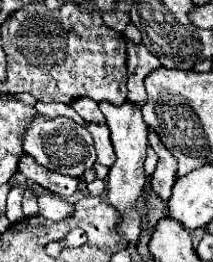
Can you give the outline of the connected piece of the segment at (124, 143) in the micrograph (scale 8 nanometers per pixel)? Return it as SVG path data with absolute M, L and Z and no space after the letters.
M101 102L99 104L109 130L111 130L111 142L117 154L115 164L109 170L109 202L121 212L121 224L117 230L121 230L121 236L125 236L131 244L135 244L139 240L139 212L135 210L135 200L141 194L143 186L145 186L145 172L143 172L143 162L145 162L145 148L147 148L147 134L149 134L149 126L145 124L143 116L141 116L141 108L137 108L137 104L133 102L125 102L121 106L115 104L107 104Z

